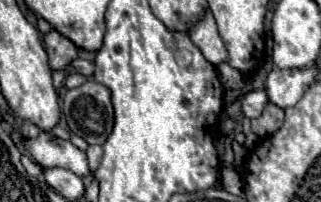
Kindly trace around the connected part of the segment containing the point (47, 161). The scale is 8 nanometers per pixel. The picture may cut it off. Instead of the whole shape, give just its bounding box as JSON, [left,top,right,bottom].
[24,132,88,176]

